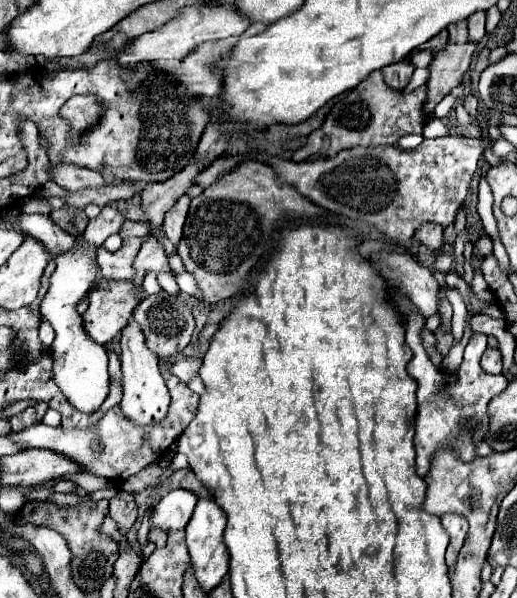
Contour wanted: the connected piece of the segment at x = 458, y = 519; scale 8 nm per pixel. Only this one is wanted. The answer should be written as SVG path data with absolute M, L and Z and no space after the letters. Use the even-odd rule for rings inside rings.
M443 515L441 517L441 523L445 527L445 531L449 533L451 537L451 543L449 543L449 549L447 549L447 565L453 567L455 561L457 561L457 555L463 547L463 541L465 541L465 535L467 535L467 519L461 517L461 515Z

